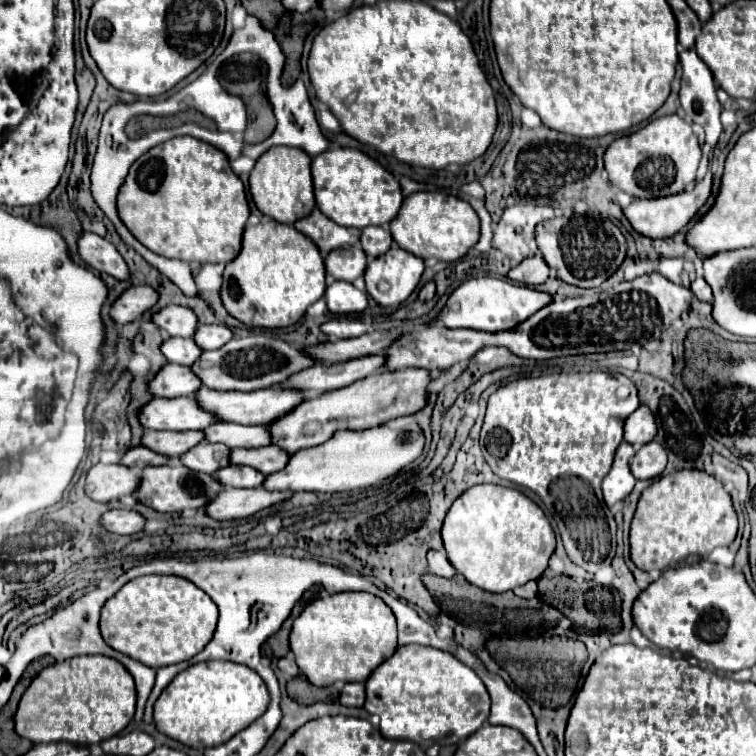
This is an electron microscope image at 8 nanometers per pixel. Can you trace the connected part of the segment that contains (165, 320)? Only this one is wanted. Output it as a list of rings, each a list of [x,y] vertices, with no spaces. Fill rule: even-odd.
[[[170,305],[152,315],[152,321],[172,337],[194,337],[198,317],[192,309]]]

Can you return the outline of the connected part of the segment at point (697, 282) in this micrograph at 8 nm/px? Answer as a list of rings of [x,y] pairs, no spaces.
[[[696,277],[696,279],[692,281],[690,289],[692,289],[692,293],[694,293],[694,297],[696,297],[698,301],[712,303],[712,291],[710,291],[710,285],[708,285],[702,277]]]

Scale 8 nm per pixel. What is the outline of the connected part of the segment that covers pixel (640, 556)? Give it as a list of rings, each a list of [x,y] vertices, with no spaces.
[[[682,469],[662,475],[644,489],[630,529],[630,557],[642,571],[665,570],[688,555],[708,555],[720,545],[730,545],[738,531],[738,515],[722,483],[700,469]]]

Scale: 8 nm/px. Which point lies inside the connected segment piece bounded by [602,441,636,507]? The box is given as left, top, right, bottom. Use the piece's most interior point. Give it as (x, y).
(618, 483)

